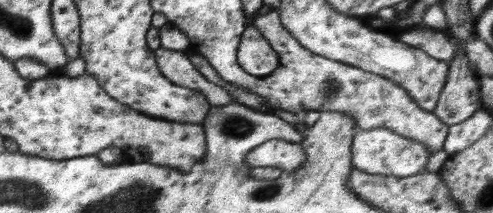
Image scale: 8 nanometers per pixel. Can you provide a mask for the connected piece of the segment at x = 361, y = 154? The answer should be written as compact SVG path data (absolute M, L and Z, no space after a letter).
M385 127L356 131L351 152L351 165L354 168L369 174L396 177L408 177L424 172L431 156L423 143L399 136Z

